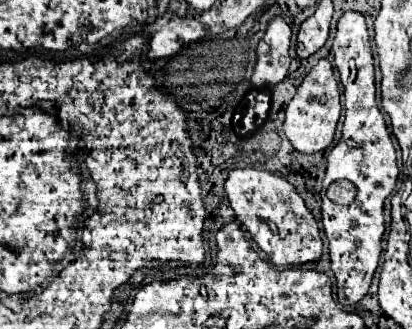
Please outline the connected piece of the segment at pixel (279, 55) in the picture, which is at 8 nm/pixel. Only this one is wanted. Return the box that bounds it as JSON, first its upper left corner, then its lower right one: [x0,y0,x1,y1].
[251,17,291,89]

